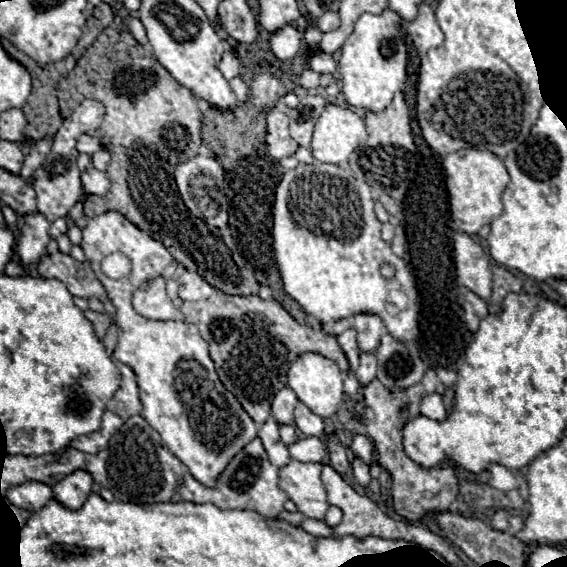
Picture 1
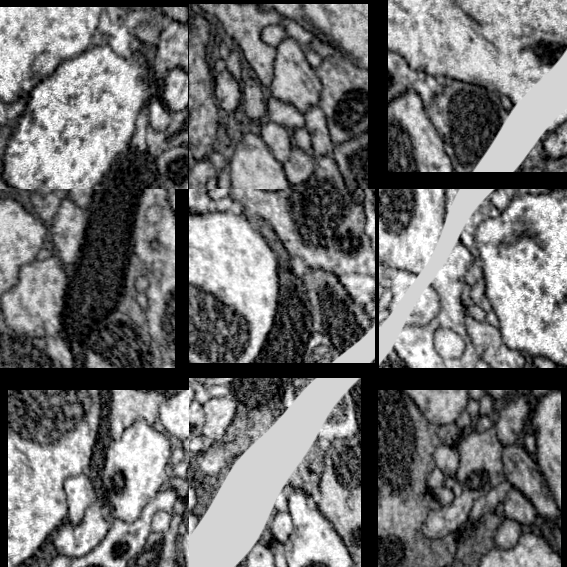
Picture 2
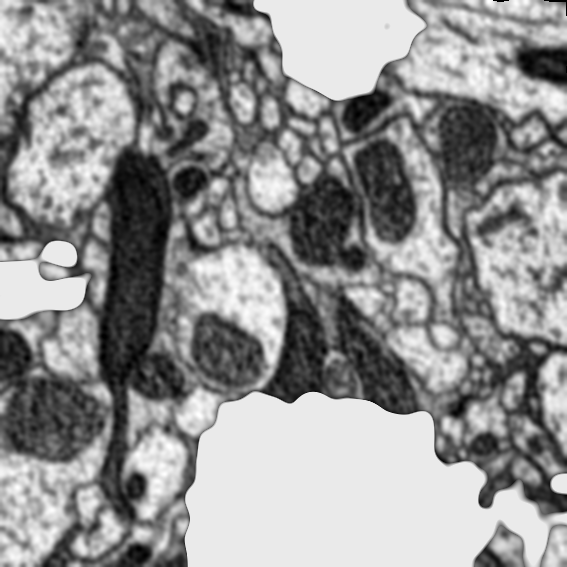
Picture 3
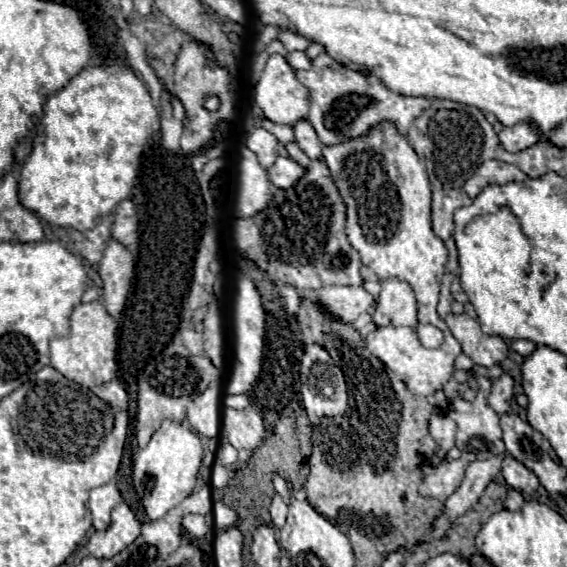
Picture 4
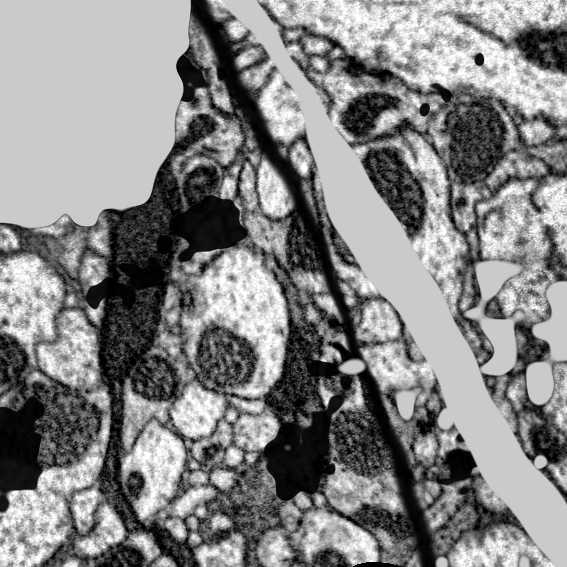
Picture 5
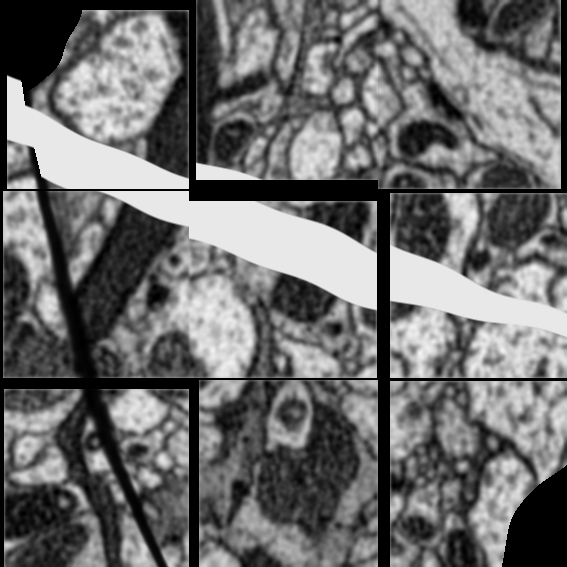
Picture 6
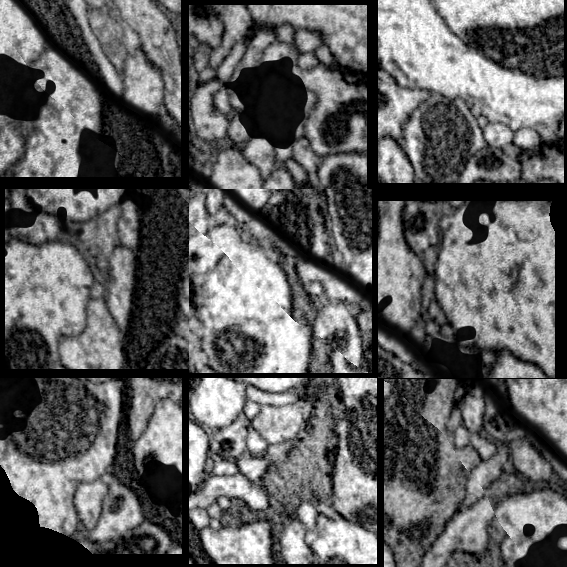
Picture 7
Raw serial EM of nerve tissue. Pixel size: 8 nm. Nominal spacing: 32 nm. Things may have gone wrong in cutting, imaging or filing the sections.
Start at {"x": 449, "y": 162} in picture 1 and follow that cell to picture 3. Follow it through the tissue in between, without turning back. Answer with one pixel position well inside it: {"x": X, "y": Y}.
{"x": 74, "y": 353}

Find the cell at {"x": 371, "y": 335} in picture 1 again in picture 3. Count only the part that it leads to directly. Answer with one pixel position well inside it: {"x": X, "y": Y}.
{"x": 205, "y": 231}

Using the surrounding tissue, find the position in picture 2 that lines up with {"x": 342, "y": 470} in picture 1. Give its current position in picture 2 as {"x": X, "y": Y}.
{"x": 250, "y": 78}

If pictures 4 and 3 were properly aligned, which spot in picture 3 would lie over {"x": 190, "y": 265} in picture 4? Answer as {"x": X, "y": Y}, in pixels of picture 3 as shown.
{"x": 159, "y": 265}

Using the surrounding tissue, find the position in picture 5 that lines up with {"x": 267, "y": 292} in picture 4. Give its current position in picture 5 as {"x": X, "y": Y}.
{"x": 291, "y": 295}

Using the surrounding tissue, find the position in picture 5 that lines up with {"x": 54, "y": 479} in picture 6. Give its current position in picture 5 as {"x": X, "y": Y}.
{"x": 116, "y": 538}

